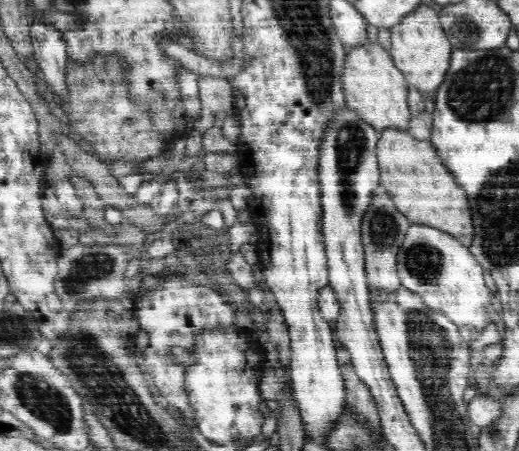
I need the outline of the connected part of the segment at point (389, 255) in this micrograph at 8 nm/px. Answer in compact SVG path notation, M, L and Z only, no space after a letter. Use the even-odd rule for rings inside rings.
M385 186L375 187L372 201L371 205L367 207L367 211L363 215L363 223L361 223L364 271L367 275L368 289L374 293L374 299L389 301L389 295L397 292L402 287L398 273L397 255L400 246L403 246L410 221L407 221L407 218L395 209L393 201L387 195Z

